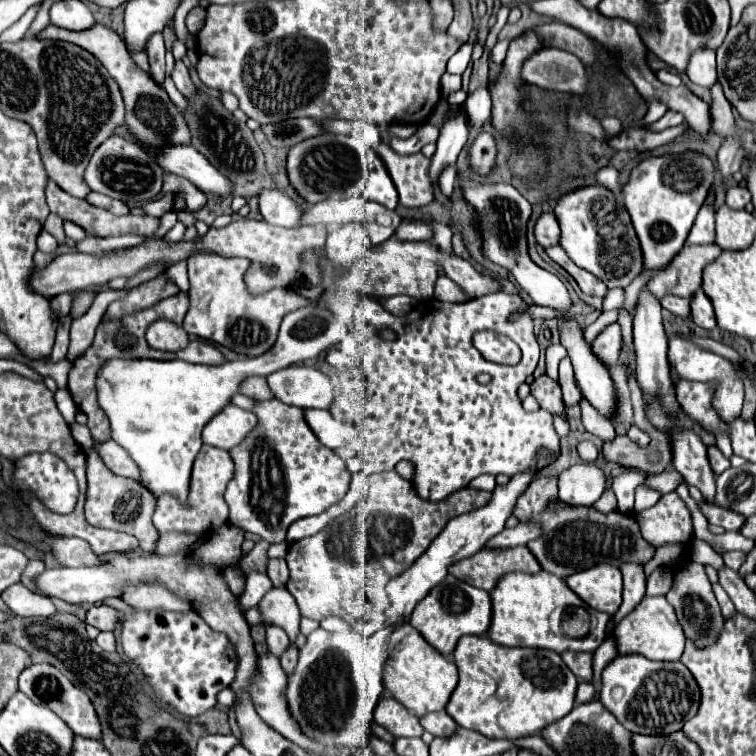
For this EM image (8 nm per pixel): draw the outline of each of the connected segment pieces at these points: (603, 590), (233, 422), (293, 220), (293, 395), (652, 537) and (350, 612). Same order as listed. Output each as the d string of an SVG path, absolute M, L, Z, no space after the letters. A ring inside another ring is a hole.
M598 564L566 578L566 584L594 610L614 614L622 604L622 572L616 566Z
M228 406L222 412L218 412L202 430L204 444L230 450L236 444L240 444L252 428L256 428L258 418L252 416L250 410L242 410L238 406Z
M262 188L258 192L258 206L264 220L274 226L296 228L304 216L302 206L278 188Z
M288 366L268 376L278 400L298 408L330 408L338 396L332 380L310 366Z
M676 492L662 494L660 500L636 514L642 536L656 548L666 542L686 542L692 534L692 518L684 500Z
M394 470L384 472L384 494L376 494L376 502L372 500L372 506L364 506L364 502L362 502L356 508L352 508L348 514L330 522L318 534L290 544L290 552L286 556L288 568L290 568L290 580L288 580L286 588L296 598L300 612L314 620L322 620L326 616L340 616L346 622L354 624L372 610L384 612L390 606L390 600L384 590L386 584L390 582L390 578L396 578L408 566L412 566L412 562L416 558L420 558L426 552L426 548L430 546L430 542L442 532L442 528L448 524L448 520L484 506L490 500L490 496L492 494L486 490L462 488L460 492L454 492L452 496L448 496L448 500L440 500L440 504L428 504L426 500L420 500L416 496L416 492L412 490L408 480L400 478ZM370 514L372 514L372 552L370 552L370 542L368 542Z

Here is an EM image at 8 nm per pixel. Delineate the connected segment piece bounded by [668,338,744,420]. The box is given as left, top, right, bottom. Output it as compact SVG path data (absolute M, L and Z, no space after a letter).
M670 338L670 348L668 348L668 360L670 360L670 376L676 382L678 378L684 380L698 380L698 382L716 382L716 394L714 394L714 408L720 412L720 416L724 420L734 420L740 410L742 410L742 402L744 402L744 386L738 380L736 372L732 370L732 364L708 350L702 350L698 346L694 346L688 340L682 338Z

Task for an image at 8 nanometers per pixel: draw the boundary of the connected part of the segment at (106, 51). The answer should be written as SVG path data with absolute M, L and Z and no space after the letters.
M96 22L88 30L72 32L72 30L64 30L64 28L58 28L54 24L48 24L42 32L36 34L36 38L50 38L50 40L64 40L64 42L78 44L84 50L92 52L106 66L106 70L118 80L118 86L120 86L120 92L122 92L122 98L124 98L126 130L132 136L136 136L136 140L140 140L140 144L144 144L146 150L156 152L160 148L166 148L166 146L172 146L172 144L190 144L192 142L192 134L188 130L184 114L168 98L166 90L148 72L144 72L136 66L136 62L128 56L126 44L122 42L122 38L112 28Z

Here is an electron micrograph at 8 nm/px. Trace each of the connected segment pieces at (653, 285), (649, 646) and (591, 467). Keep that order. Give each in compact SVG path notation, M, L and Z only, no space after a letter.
M718 244L704 246L686 246L672 260L666 272L656 274L648 282L648 292L662 300L662 296L674 294L682 298L692 298L694 292L702 286L702 270L722 254Z
M644 596L634 612L614 628L614 638L620 654L642 654L650 660L680 660L686 642L684 630L676 620L676 612L664 596Z
M582 462L566 468L558 478L558 494L562 502L590 506L606 488L606 474L592 462Z

